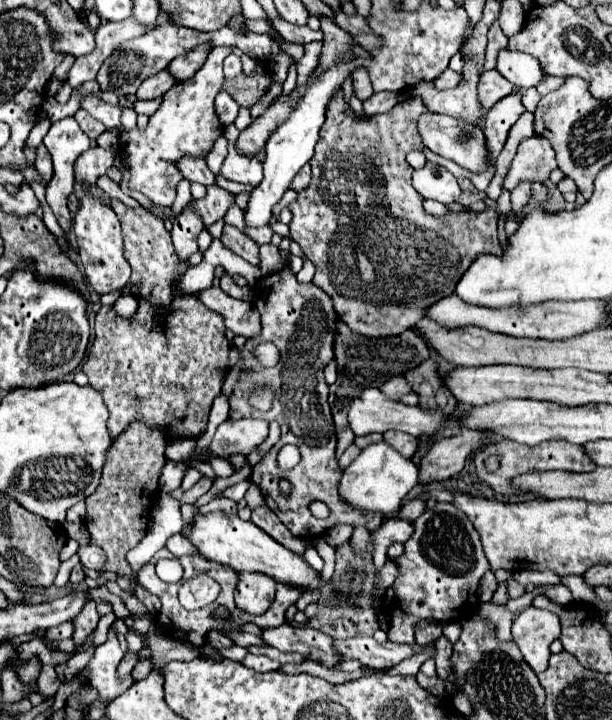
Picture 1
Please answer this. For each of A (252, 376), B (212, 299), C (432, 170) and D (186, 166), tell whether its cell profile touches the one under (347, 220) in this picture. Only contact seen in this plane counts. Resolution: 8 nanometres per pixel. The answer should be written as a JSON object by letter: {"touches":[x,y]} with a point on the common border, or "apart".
{"A":{"touches":[328,296]},"B":"apart","C":{"touches":[414,187]},"D":"apart"}

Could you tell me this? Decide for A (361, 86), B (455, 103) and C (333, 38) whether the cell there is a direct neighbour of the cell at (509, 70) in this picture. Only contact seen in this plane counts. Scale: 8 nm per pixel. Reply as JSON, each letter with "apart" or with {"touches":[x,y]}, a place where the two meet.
{"A":"apart","B":"apart","C":"apart"}

